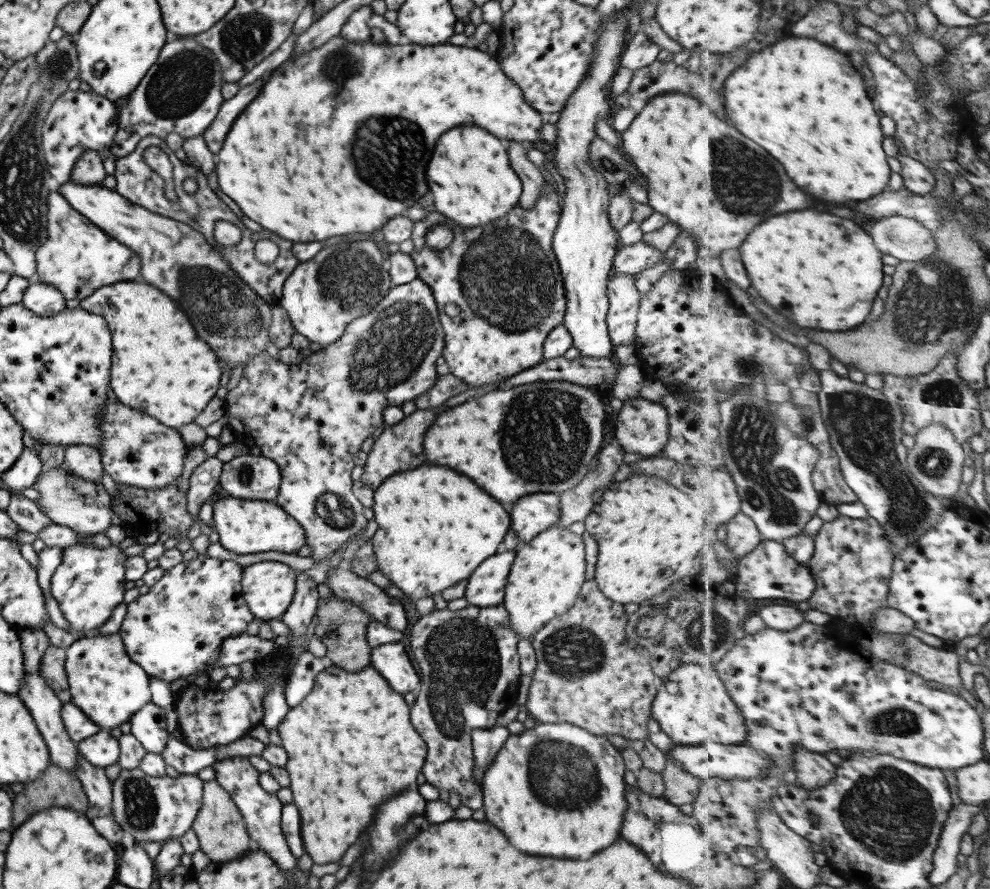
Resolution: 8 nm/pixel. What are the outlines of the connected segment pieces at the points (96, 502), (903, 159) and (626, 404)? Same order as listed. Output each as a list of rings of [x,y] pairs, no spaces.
[[[61,468],[43,469],[34,482],[38,492],[38,509],[50,518],[53,525],[66,526],[80,534],[104,533],[111,525],[110,496],[101,483],[67,474]]]
[[[898,154],[898,158],[902,168],[899,174],[903,178],[905,188],[918,195],[933,192],[938,179],[923,161],[903,154]]]
[[[629,398],[622,403],[613,432],[625,452],[651,457],[664,448],[668,437],[666,410],[659,402]]]

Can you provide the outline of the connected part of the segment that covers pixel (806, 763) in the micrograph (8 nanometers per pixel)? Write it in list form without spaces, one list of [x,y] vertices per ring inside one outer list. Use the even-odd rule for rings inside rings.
[[[802,747],[796,750],[794,760],[797,760],[797,774],[803,786],[809,789],[819,788],[835,778],[837,768],[835,764],[831,764],[829,758],[825,758],[821,753],[807,752]]]

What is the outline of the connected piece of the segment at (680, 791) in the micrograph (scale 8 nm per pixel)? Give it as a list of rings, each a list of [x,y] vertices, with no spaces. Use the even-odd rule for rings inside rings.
[[[666,759],[661,774],[664,782],[661,798],[676,808],[689,809],[698,795],[701,779],[681,770],[681,767],[671,759]]]

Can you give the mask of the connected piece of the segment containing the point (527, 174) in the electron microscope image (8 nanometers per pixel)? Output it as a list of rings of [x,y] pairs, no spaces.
[[[509,142],[509,164],[515,170],[515,174],[519,176],[523,186],[518,205],[524,209],[531,208],[535,204],[540,188],[548,180],[544,171],[526,157],[528,147],[530,146],[525,143]]]

